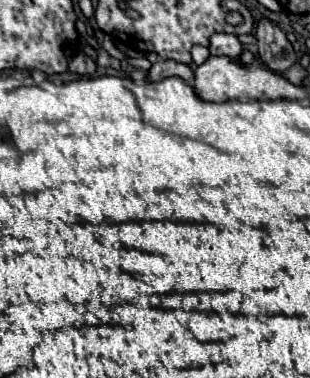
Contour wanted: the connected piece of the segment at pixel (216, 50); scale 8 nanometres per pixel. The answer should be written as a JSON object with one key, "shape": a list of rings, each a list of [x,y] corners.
{"shape":[[[216,33],[216,35],[212,35],[212,39],[210,39],[208,51],[210,51],[210,55],[238,59],[238,55],[242,53],[242,45],[240,45],[240,41],[236,39],[236,35]]]}

